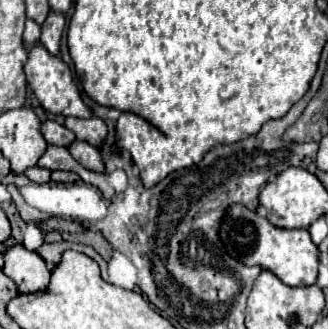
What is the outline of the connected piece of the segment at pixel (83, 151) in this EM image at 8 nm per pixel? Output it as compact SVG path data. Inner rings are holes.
M76 139L76 141L72 141L72 147L68 147L68 149L70 149L70 155L72 155L82 167L86 167L86 169L90 169L90 171L104 171L104 163L102 163L102 159L100 159L100 151L98 151L94 145Z

